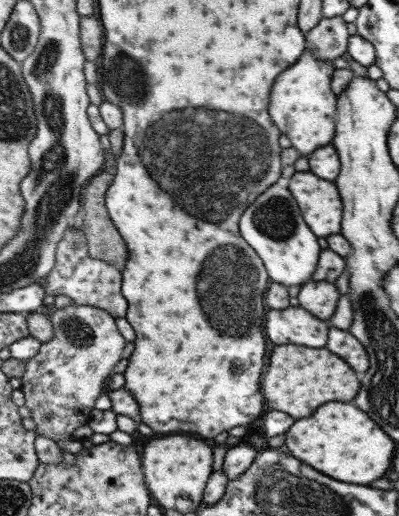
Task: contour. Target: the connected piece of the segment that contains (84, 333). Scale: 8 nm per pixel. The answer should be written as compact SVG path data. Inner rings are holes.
M73 302L55 310L49 317L54 326L54 337L42 344L39 354L26 360L20 389L24 392L24 405L31 411L30 418L36 425L36 435L48 436L55 441L74 437L73 432L79 426L88 424L95 400L102 392L110 390L109 377L123 358L127 342L112 315L91 305Z

